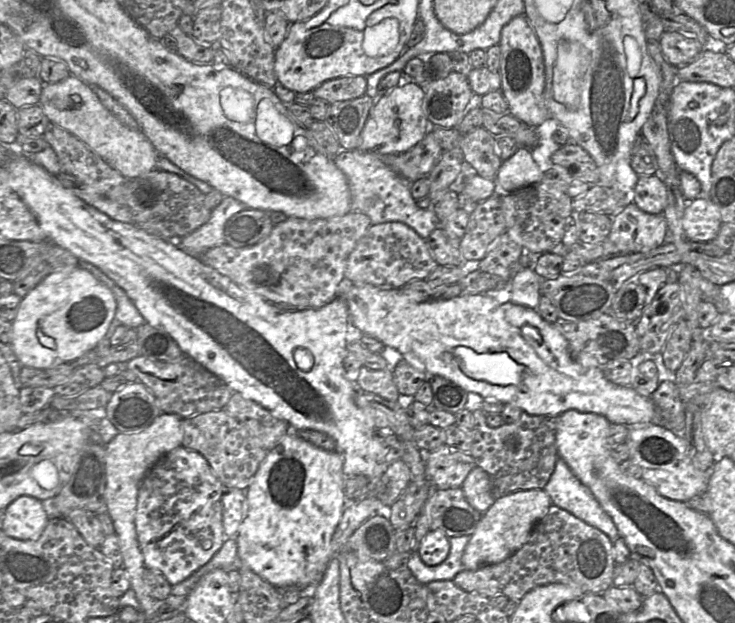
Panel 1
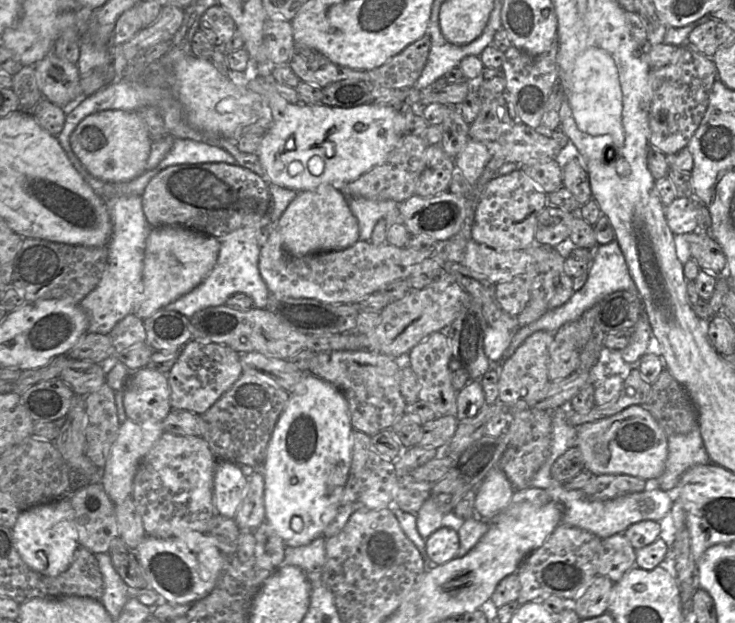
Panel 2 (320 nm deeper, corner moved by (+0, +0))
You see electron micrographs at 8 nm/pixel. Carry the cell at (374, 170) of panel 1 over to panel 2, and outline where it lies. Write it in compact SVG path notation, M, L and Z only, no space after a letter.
M348 198L348 206L359 224L359 238L369 241L373 229L380 219L385 219L388 227L399 221L399 205L393 200Z

